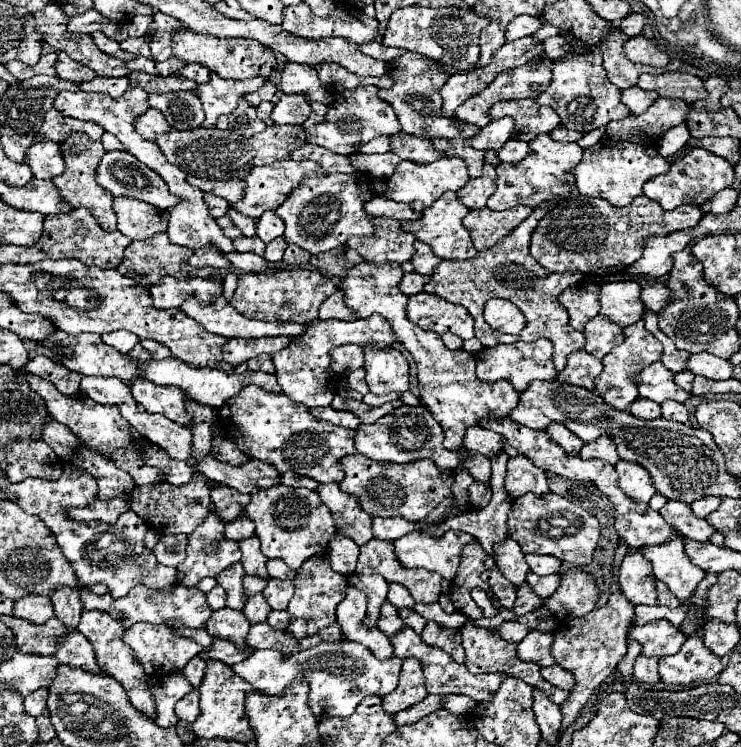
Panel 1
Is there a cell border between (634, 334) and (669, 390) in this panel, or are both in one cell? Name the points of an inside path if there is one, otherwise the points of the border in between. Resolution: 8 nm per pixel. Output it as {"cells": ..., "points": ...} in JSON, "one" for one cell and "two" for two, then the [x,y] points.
{"cells":"two","points":[[640,396],[637,384],[634,382],[635,377],[645,367],[661,361]]}

